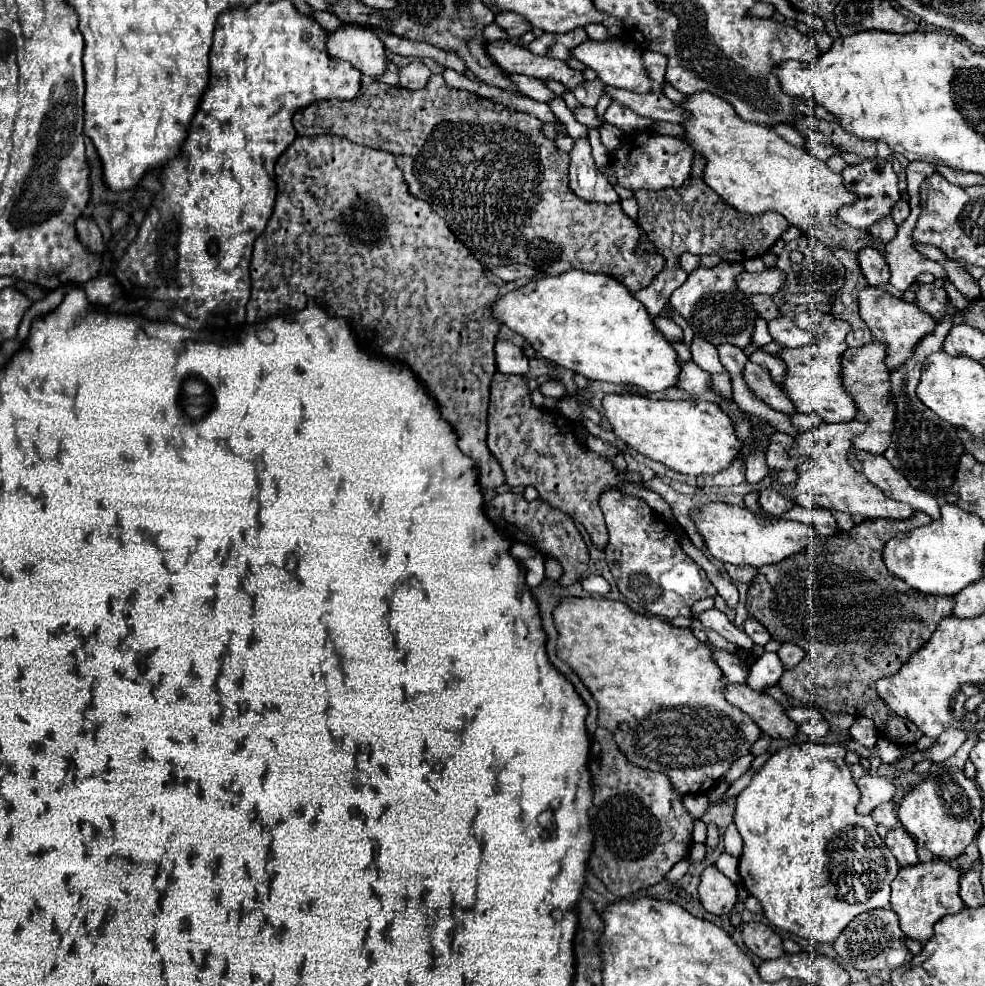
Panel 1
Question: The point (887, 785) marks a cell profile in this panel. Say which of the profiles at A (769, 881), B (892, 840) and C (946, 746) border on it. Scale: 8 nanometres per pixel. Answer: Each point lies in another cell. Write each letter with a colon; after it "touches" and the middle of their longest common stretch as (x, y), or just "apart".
A: touches (859, 801)
B: apart
C: apart

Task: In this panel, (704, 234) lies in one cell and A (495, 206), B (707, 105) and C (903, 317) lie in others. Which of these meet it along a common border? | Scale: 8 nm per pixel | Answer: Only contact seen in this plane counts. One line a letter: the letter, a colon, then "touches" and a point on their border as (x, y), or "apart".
A: touches (658, 274)
B: touches (732, 205)
C: apart

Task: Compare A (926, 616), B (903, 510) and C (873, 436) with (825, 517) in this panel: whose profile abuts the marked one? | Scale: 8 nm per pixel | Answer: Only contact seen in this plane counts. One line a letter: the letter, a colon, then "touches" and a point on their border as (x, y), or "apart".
A: touches (835, 535)
B: touches (814, 507)
C: apart

